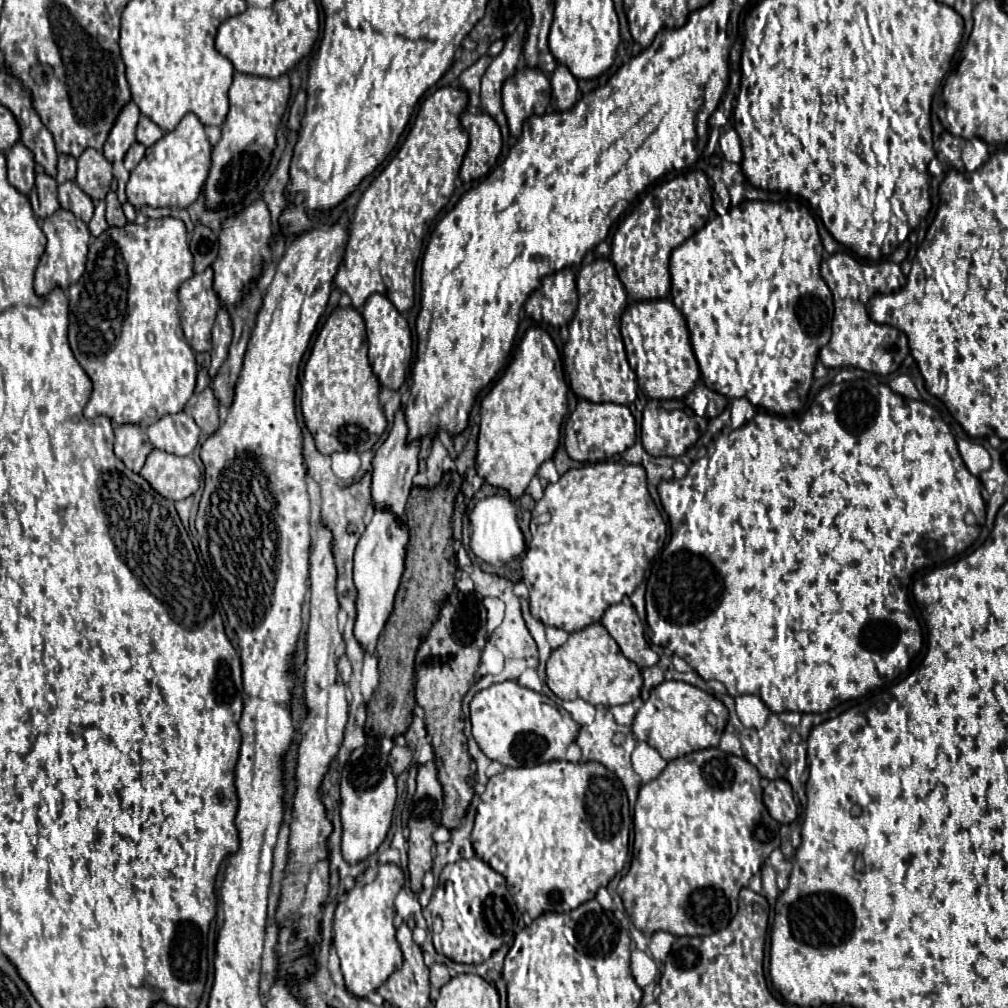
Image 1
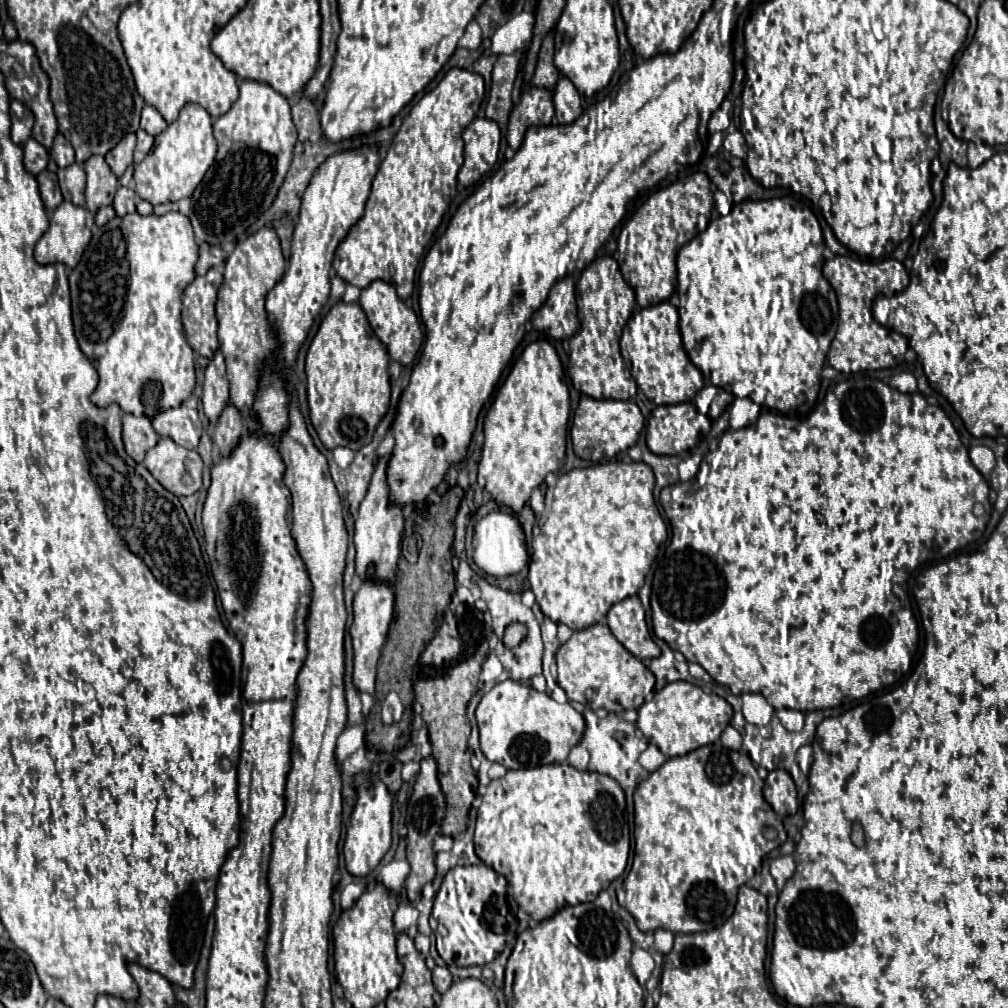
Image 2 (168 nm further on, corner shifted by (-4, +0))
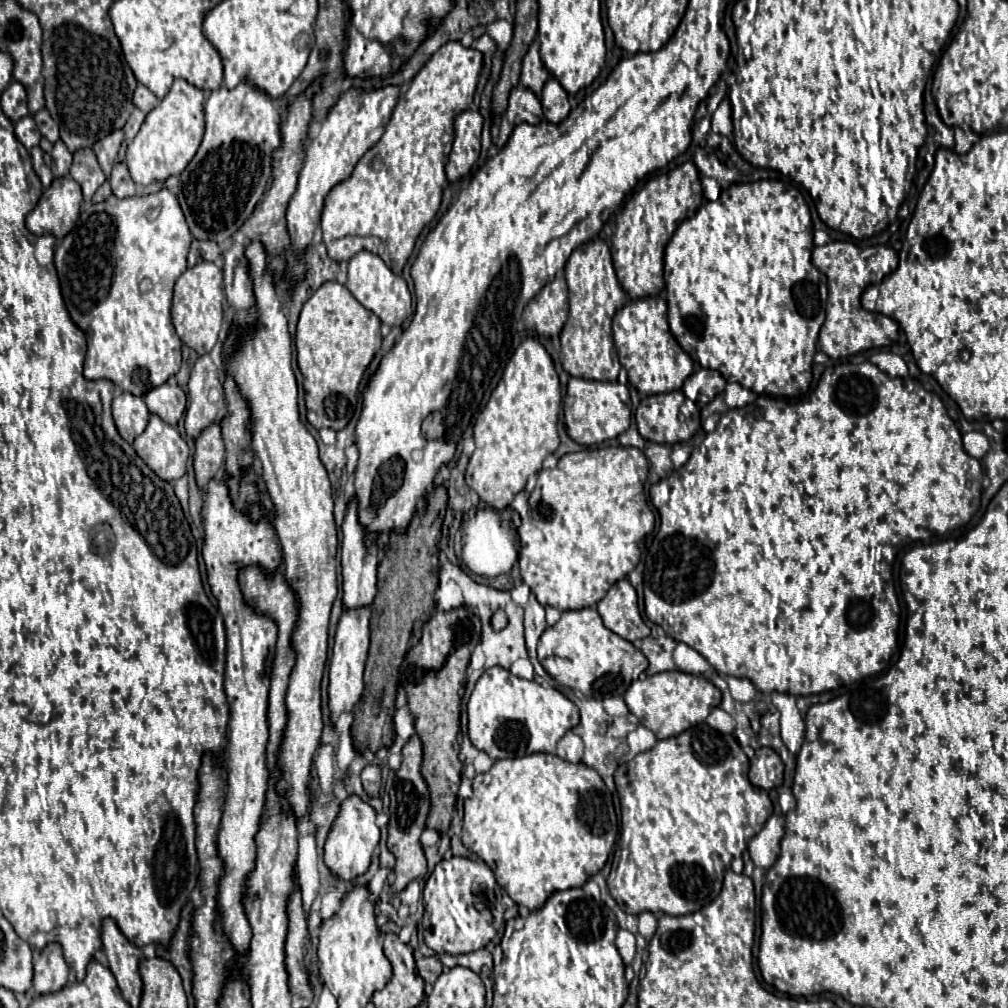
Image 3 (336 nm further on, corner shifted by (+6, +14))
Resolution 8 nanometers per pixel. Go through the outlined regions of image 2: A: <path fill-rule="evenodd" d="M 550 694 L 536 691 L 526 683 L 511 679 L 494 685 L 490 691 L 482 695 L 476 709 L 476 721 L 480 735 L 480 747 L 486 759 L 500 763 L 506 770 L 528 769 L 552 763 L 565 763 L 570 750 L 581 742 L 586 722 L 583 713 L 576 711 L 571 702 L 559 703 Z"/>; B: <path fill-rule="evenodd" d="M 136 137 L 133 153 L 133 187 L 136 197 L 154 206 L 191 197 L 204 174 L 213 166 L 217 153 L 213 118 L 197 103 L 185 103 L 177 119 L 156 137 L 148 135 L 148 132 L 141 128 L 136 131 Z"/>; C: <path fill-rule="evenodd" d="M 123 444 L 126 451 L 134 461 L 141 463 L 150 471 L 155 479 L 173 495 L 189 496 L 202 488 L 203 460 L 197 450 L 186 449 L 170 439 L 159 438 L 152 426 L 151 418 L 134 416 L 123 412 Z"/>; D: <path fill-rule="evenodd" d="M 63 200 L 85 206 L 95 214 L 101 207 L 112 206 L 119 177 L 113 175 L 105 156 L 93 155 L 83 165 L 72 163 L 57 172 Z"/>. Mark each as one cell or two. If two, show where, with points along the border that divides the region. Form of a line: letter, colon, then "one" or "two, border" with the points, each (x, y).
A: one
B: two, border (155, 137), (151, 148), (134, 165)
C: two, border (159, 438), (155, 445), (145, 454), (142, 459), (143, 463)
D: two, border (83, 165), (82, 168), (86, 177), (84, 185), (85, 205)

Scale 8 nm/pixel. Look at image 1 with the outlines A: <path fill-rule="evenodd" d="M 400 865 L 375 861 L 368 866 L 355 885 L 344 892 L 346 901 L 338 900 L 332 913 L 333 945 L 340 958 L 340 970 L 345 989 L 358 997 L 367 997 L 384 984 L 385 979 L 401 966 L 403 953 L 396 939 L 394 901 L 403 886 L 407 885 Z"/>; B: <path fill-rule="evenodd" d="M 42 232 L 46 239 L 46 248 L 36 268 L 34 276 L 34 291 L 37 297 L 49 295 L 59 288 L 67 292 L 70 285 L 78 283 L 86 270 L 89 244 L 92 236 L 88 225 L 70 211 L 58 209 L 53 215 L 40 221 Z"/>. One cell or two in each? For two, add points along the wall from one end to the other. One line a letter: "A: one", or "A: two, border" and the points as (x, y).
A: one
B: one

